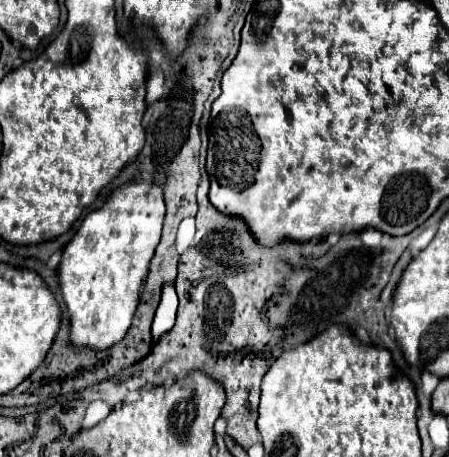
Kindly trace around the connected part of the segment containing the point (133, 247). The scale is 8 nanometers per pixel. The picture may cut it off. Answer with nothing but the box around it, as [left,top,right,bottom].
[59,181,165,351]

